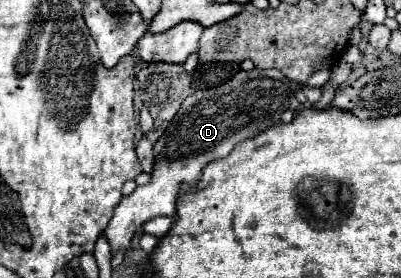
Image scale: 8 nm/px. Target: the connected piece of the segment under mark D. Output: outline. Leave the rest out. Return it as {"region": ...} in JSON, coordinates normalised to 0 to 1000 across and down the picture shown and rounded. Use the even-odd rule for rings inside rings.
{"region":[[[626,248],[616,255],[596,255],[581,284],[571,284],[556,306],[526,313],[526,320],[496,320],[486,335],[476,335],[471,349],[461,349],[451,392],[441,399],[441,414],[431,421],[431,435],[421,442],[421,457],[406,471],[406,486],[387,507],[382,543],[387,543],[387,594],[382,594],[382,622],[377,622],[377,651],[357,673],[342,673],[322,709],[307,709],[302,730],[287,752],[282,788],[272,795],[272,881],[277,881],[277,917],[322,896],[322,867],[332,853],[332,838],[367,802],[382,781],[431,781],[436,773],[436,716],[446,694],[446,665],[466,658],[466,665],[486,665],[501,637],[501,615],[516,586],[566,565],[576,550],[576,536],[611,507],[626,500],[656,471],[666,471],[671,457],[691,450],[701,435],[706,399],[721,392],[721,356],[726,342],[746,320],[751,306],[736,291],[721,291],[701,255],[691,248]],[[601,270],[621,291],[621,313],[601,313]]]}

